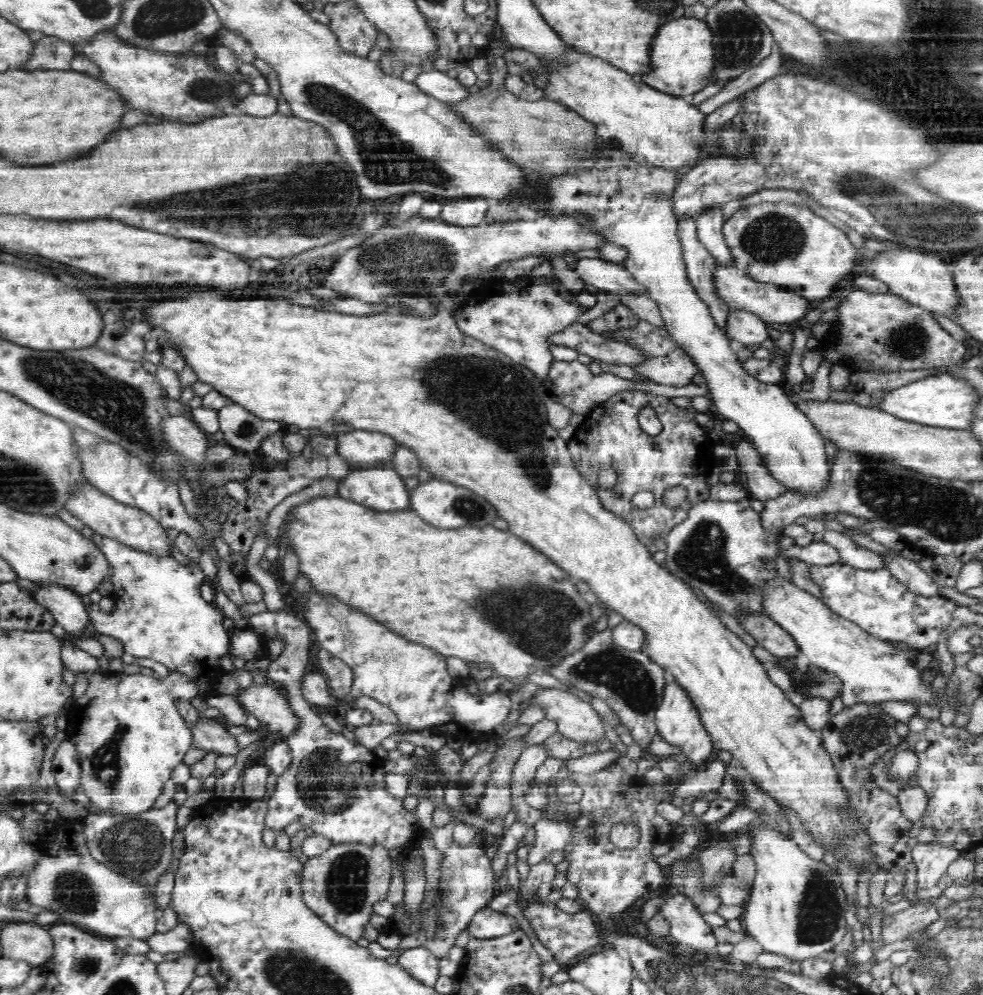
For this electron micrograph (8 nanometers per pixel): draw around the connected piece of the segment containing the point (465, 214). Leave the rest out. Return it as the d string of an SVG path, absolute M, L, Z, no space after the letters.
M458 198L443 204L438 220L459 228L478 227L483 224L488 208L484 198Z

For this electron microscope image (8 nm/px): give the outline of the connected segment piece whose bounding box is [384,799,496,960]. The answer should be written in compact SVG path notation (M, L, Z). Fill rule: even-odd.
M419 799L415 816L418 825L424 835L428 835L431 846L452 846L448 850L440 850L442 862L440 862L440 878L438 878L438 900L434 900L432 906L428 906L424 912L420 910L420 904L416 908L409 908L406 901L398 902L392 908L390 916L384 916L386 920L385 932L398 934L398 936L414 936L422 932L424 948L428 949L439 960L446 958L450 949L456 944L456 939L461 932L467 930L474 913L486 907L496 895L494 873L492 873L491 859L486 857L485 849L478 845L458 844L453 839L455 818L444 827L436 828L432 822L436 805L430 799Z

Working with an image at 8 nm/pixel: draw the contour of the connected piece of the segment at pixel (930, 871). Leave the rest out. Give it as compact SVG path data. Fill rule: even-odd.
M918 843L911 849L917 866L917 881L920 890L936 886L946 873L951 862L959 857L958 851L940 847L934 843Z

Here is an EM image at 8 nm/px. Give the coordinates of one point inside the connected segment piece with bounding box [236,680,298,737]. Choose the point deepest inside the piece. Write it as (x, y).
(267, 703)

